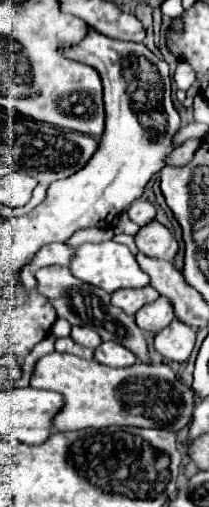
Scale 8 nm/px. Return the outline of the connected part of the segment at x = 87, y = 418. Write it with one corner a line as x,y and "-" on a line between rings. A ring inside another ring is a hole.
53,352
35,364
31,386
63,394
63,408
53,416
55,430
105,428
105,426
145,426
177,432
185,428
193,414
193,390
183,386
169,366
133,364
129,368
109,368
95,360

